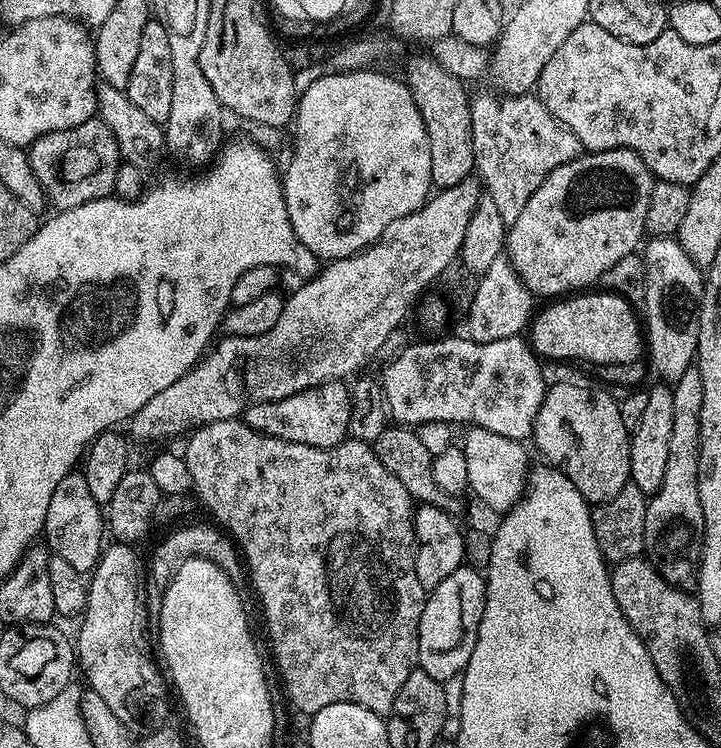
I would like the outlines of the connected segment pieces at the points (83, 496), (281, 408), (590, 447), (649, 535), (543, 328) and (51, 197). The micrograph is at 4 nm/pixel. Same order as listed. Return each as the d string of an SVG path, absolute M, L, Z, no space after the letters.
M73 470L66 474L66 478L62 478L62 482L58 482L54 495L50 498L50 506L46 510L42 536L43 539L48 539L47 547L55 556L74 566L74 570L91 573L100 561L100 553L106 547L106 516L102 505L94 502L94 497L86 486L83 471Z
M329 382L290 394L274 402L258 402L243 414L243 421L255 432L273 436L286 442L298 442L315 448L333 448L349 435L348 423L352 398L350 388L344 382Z
M564 380L547 389L538 410L536 423L532 425L531 439L536 440L536 448L551 467L559 468L574 482L574 486L588 501L589 505L605 504L618 495L631 481L630 470L630 430L622 422L622 414L617 397L612 397L603 387L591 388L588 384L571 384Z
M693 366L686 370L686 374L682 374L680 380L675 381L672 388L672 397L674 398L674 427L670 433L670 455L666 462L666 475L662 480L662 486L658 488L655 495L648 501L648 509L646 510L646 538L644 539L644 556L658 570L658 574L666 582L670 582L676 588L685 590L691 589L697 583L700 575L700 556L704 552L704 515L702 514L702 498L698 494L698 458L700 457L700 415L702 414L702 378L700 377L699 367Z
M592 290L587 294L572 294L549 304L552 304L549 308L544 308L541 312L539 309L535 313L530 325L531 347L541 357L549 356L552 360L585 360L593 366L641 359L641 321L632 305L620 296L603 290Z
M99 118L82 122L82 126L74 126L70 130L58 130L50 134L42 134L42 138L35 140L27 149L27 153L30 166L34 170L34 178L38 178L47 203L51 207L53 204L53 209L63 210L82 206L91 200L102 200L104 197L115 193L116 175L120 169L122 157L110 126L106 126L103 120Z

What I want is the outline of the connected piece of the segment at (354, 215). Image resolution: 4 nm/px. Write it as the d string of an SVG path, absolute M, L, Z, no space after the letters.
M343 70L333 71L333 76L320 76L308 89L301 91L298 96L298 107L294 117L294 129L296 128L296 145L292 148L292 157L288 160L288 169L283 169L282 183L284 185L284 201L286 202L286 210L290 214L290 226L294 230L296 239L301 249L309 248L316 256L321 256L321 261L331 262L333 260L341 260L347 256L355 256L364 248L369 248L370 245L379 240L380 235L386 230L386 226L390 226L390 222L398 222L398 218L406 218L406 214L411 212L419 212L423 204L427 204L430 199L430 193L433 191L432 175L430 174L430 142L426 138L426 126L422 122L422 114L418 114L418 106L414 106L414 98L410 94L407 83L403 79L395 80L392 76L387 76L384 72L372 72L376 70L361 70L359 72L346 72Z

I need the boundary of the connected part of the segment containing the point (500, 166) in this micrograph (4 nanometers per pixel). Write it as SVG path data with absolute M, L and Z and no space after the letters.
M488 92L471 97L476 172L486 194L498 206L502 222L510 226L544 179L558 166L576 159L582 149L572 131L556 121L535 95L503 96Z

